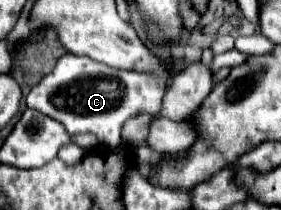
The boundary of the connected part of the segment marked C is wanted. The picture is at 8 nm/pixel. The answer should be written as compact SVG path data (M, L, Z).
M63 54L49 76L27 94L27 106L59 120L69 134L95 134L101 146L117 146L121 126L139 114L159 114L167 84L149 74L117 70L87 56Z

